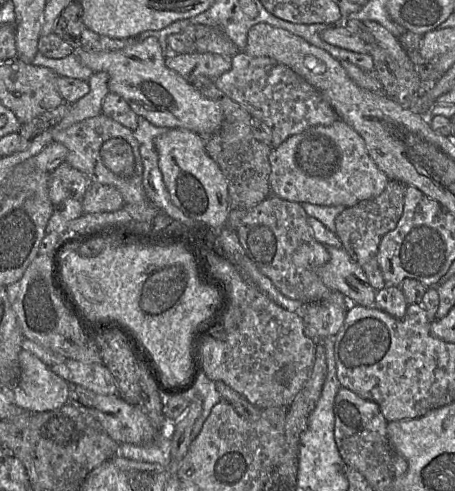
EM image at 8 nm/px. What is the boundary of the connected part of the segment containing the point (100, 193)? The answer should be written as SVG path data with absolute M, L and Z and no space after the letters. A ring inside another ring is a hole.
M92 183L81 200L81 204L83 213L92 214L114 212L126 203L115 187Z

